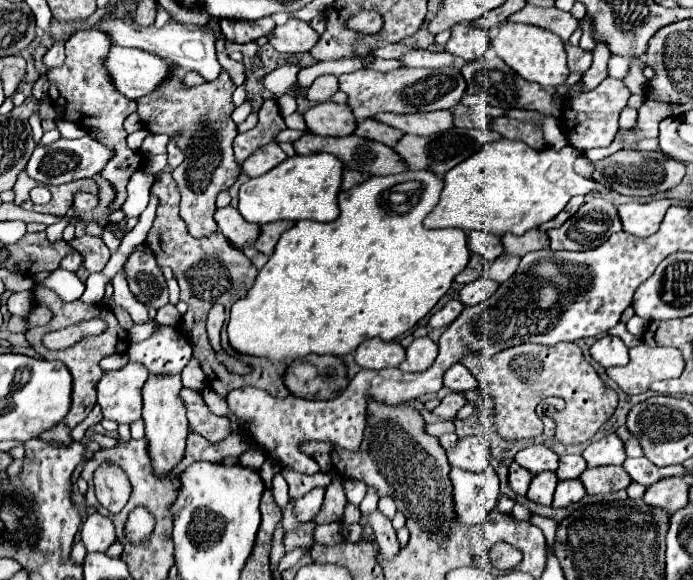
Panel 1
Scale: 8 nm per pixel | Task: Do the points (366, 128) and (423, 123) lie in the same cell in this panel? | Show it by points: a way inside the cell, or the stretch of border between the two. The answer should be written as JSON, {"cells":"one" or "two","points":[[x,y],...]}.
{"cells":"two","points":[[375,117],[379,122],[383,122],[383,124],[388,124],[389,126],[393,126],[393,128],[400,130],[404,135]]}

